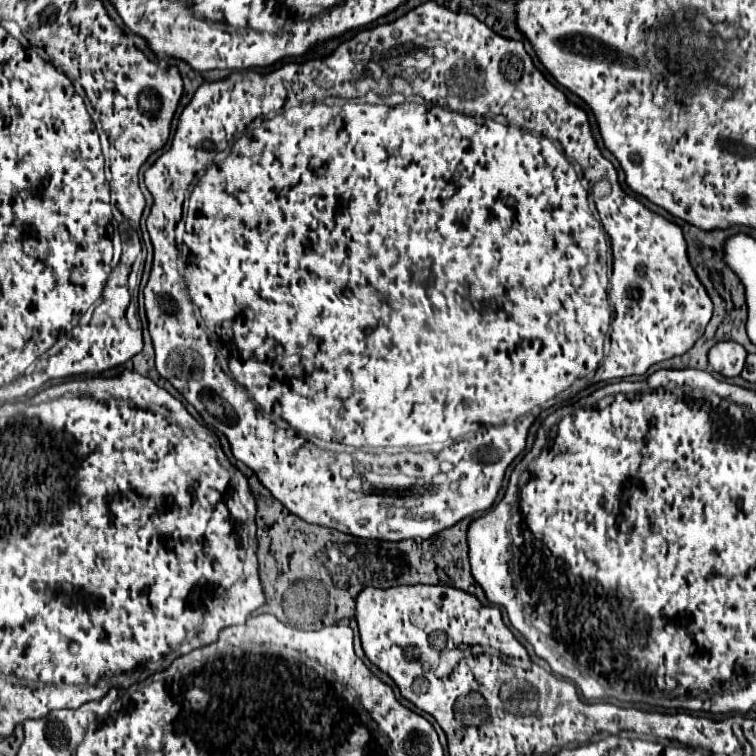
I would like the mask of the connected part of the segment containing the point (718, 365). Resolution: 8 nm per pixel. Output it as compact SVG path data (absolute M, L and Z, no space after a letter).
M718 342L712 346L708 354L712 370L726 378L738 376L744 368L744 360L746 360L746 350L736 342Z

